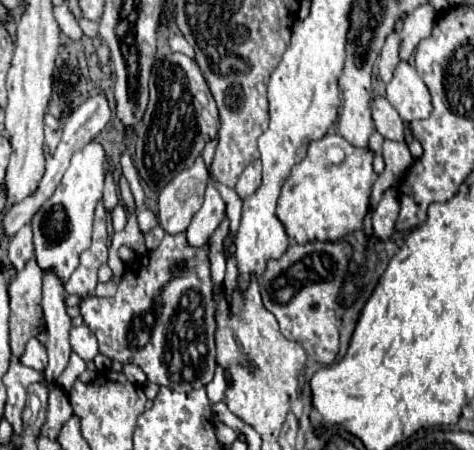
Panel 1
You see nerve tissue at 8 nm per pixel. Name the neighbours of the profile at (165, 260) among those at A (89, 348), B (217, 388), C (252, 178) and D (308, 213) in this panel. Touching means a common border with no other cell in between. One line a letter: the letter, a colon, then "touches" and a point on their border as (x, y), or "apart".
A: touches (94, 335)
B: touches (213, 375)
C: apart
D: apart

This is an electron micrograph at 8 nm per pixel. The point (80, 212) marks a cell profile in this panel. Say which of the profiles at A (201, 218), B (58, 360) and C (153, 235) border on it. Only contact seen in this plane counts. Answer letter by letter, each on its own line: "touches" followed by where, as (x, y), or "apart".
A: apart
B: touches (54, 273)
C: apart

